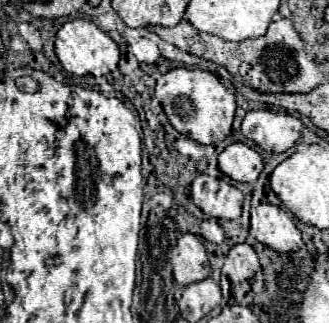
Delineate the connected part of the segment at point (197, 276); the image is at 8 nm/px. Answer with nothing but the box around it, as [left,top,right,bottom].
[171,233,211,287]

